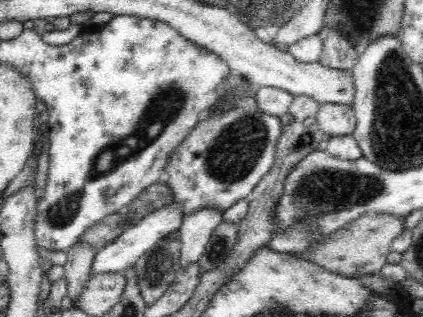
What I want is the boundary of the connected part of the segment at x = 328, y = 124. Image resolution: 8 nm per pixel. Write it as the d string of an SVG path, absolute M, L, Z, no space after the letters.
M321 104L316 120L322 133L330 136L351 135L355 131L355 112L349 105Z

